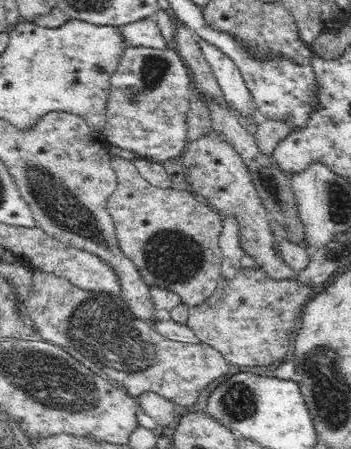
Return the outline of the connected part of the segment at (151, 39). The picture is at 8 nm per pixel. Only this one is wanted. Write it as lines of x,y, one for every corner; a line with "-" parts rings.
155,18
140,19
120,28
122,33
124,48
130,46
151,47
156,50
167,48
166,40
158,27

